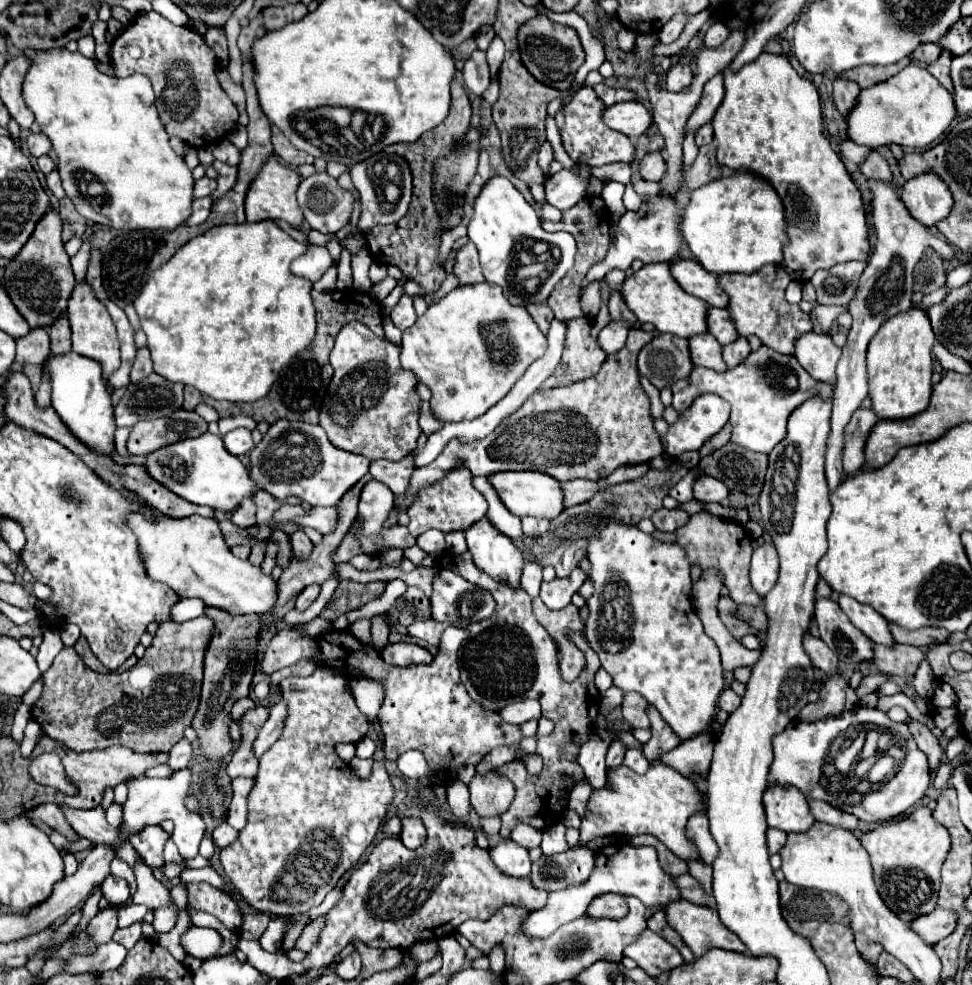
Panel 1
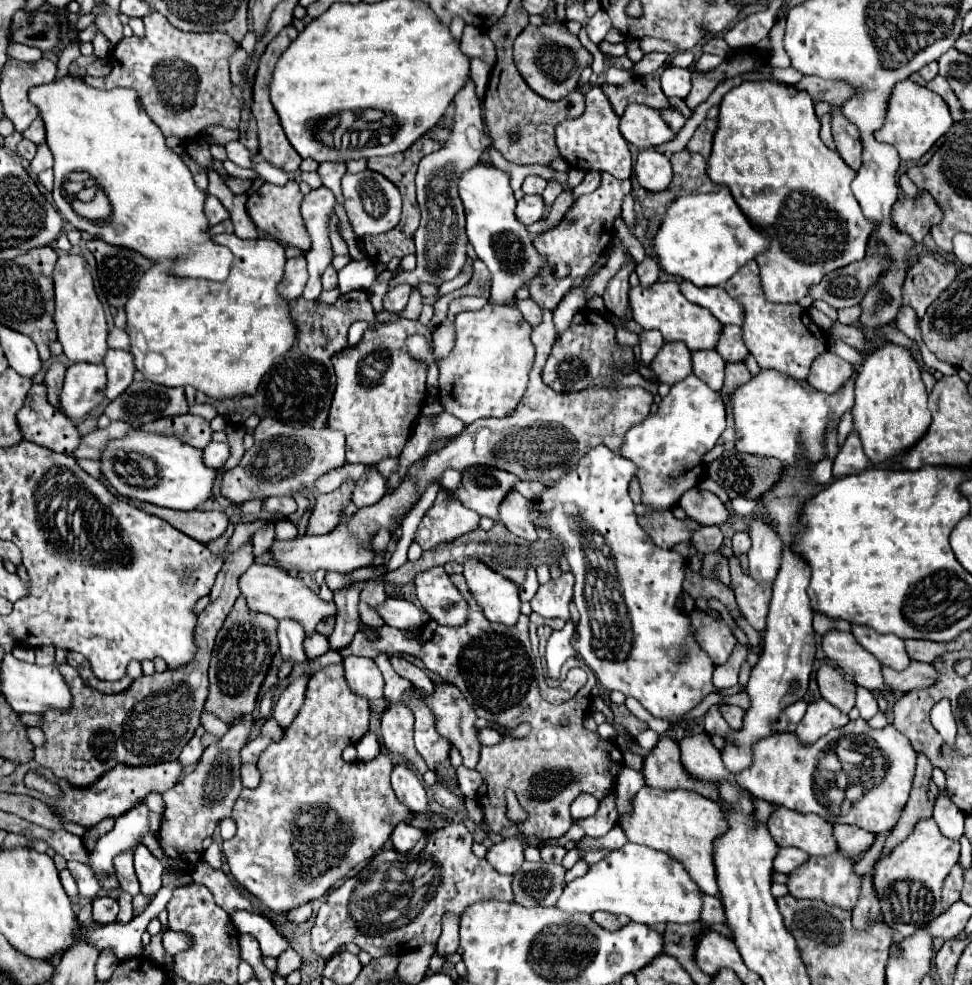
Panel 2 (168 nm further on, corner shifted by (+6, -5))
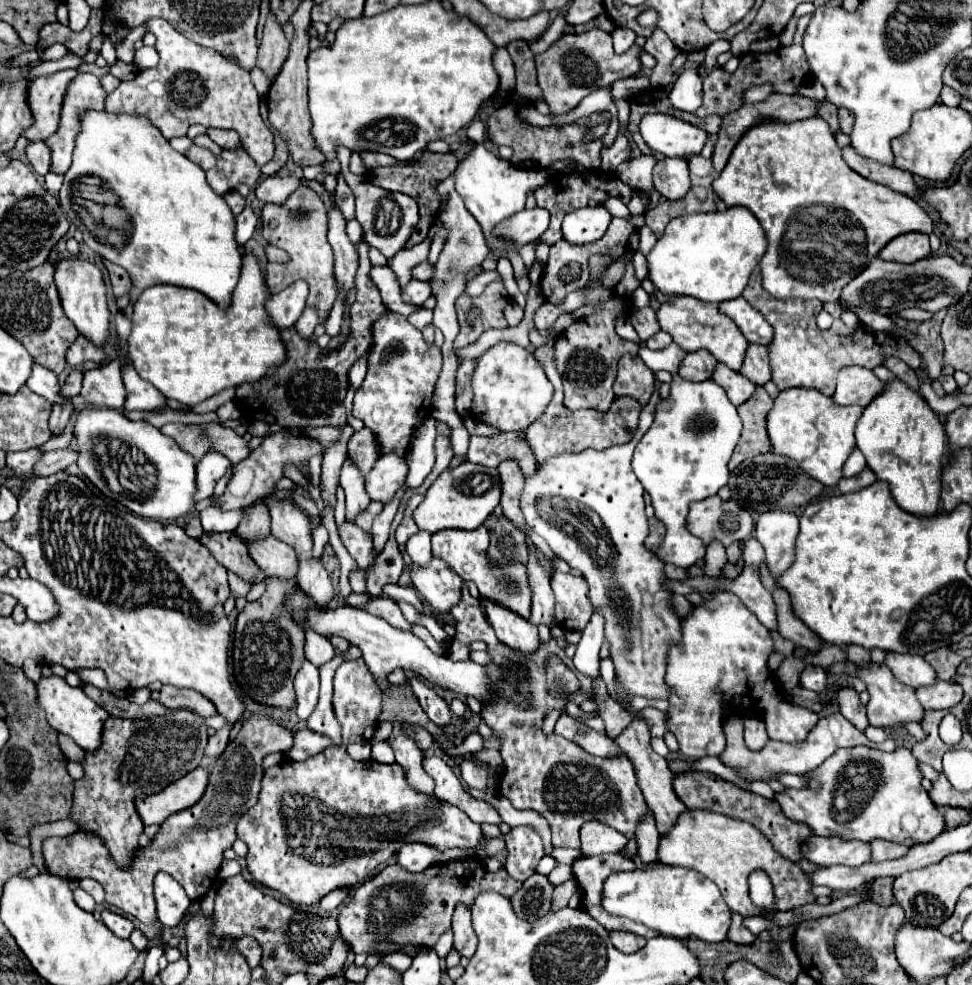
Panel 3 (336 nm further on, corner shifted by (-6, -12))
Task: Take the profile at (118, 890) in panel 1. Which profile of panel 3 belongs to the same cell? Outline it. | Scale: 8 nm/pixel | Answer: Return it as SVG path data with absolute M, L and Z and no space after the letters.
M103 909L103 923L117 935L117 937L123 937L123 939L127 939L129 935L131 935L131 931L133 931L133 921L129 921L127 917L123 917L123 915L119 915L119 913L113 913L113 911L109 911L109 909Z

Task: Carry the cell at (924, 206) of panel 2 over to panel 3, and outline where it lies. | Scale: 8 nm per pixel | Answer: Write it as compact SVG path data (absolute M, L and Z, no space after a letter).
M903 233L889 241L885 249L881 249L879 257L885 261L899 261L899 263L911 263L919 261L931 255L929 237L923 233Z

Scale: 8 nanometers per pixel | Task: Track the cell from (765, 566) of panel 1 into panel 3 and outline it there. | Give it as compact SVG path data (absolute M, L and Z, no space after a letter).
M765 511L755 523L755 537L767 555L767 569L777 579L795 561L799 519L787 511Z

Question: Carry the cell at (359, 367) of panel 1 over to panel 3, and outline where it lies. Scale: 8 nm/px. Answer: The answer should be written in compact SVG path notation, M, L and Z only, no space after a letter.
M385 313L377 319L373 329L373 347L369 351L367 377L355 393L351 415L361 419L365 427L373 431L381 453L395 451L399 457L405 457L417 423L431 409L427 401L433 397L441 367L441 347L435 343L427 345L421 331L403 315Z

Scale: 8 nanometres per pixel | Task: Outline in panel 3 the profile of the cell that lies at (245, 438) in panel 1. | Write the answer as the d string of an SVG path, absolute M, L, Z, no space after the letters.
M207 453L197 463L197 501L213 495L217 481L233 467L233 463L221 453Z

